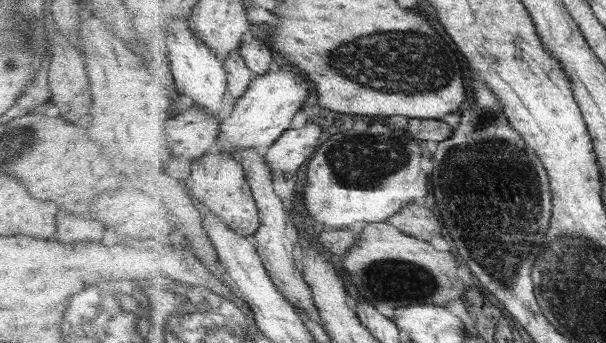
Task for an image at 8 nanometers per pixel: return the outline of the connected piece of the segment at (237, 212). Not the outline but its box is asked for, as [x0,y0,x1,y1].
[185,152,261,238]

